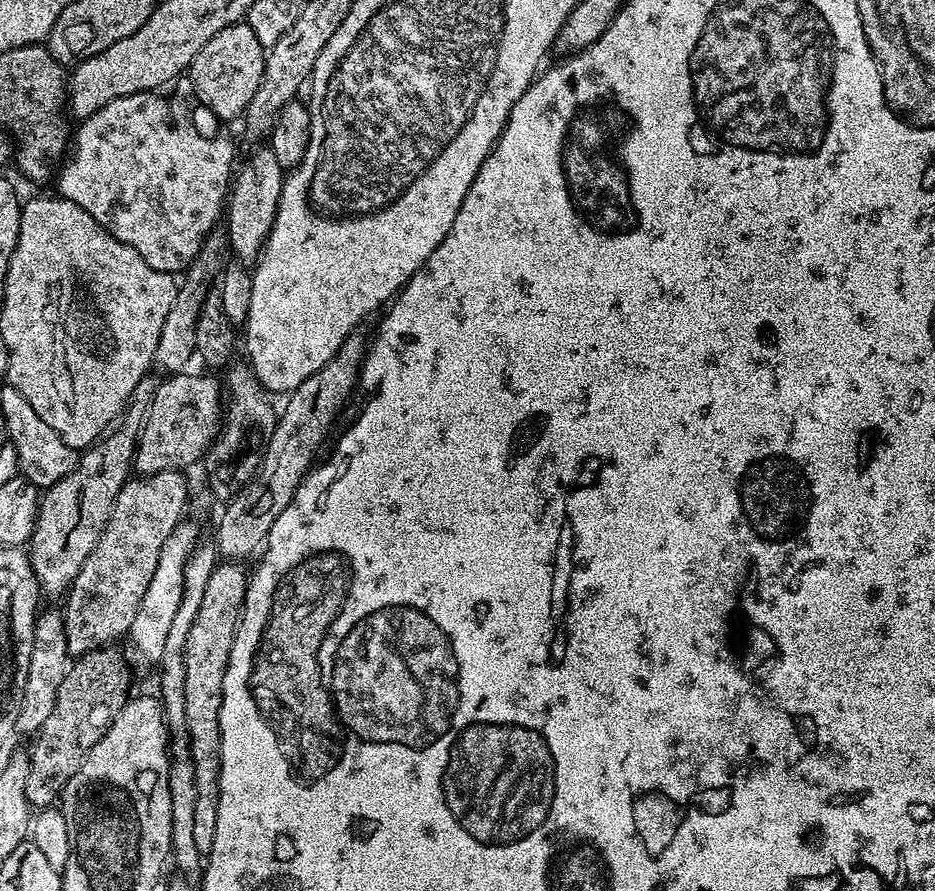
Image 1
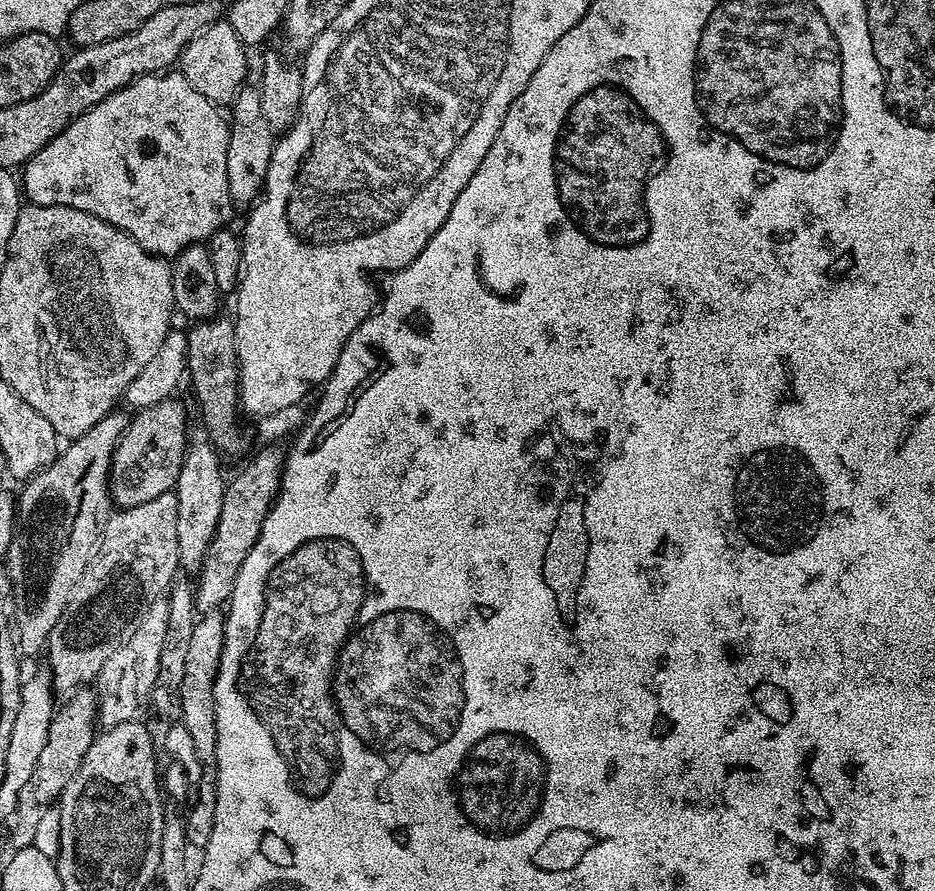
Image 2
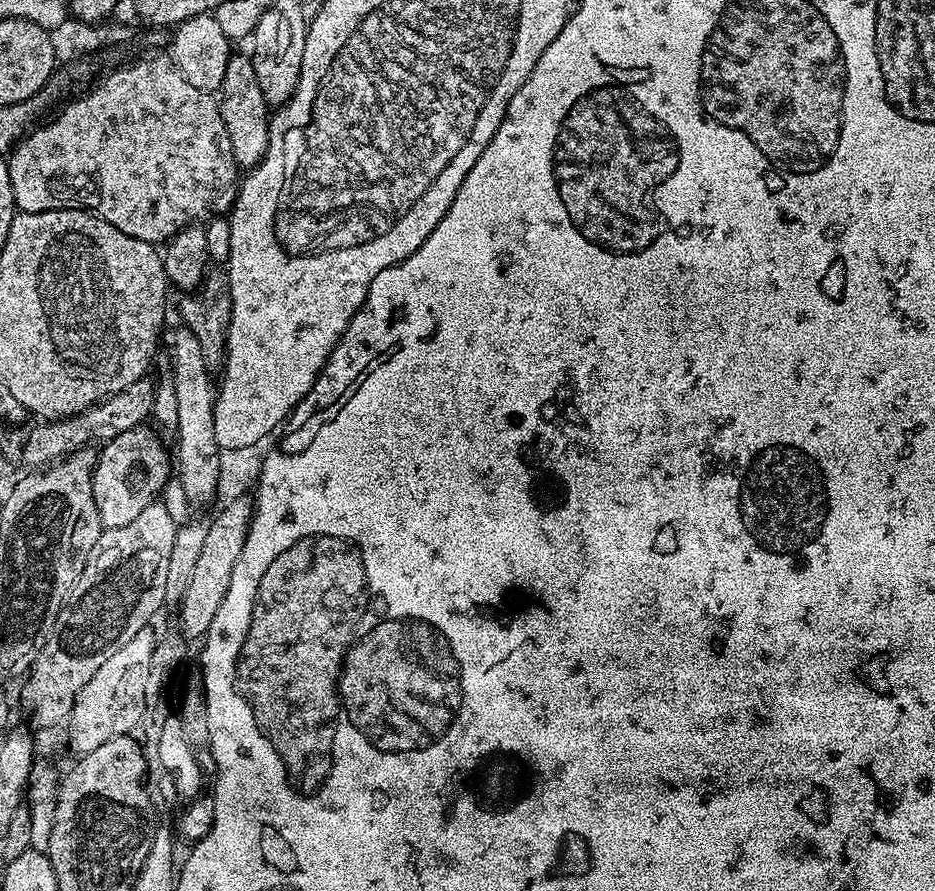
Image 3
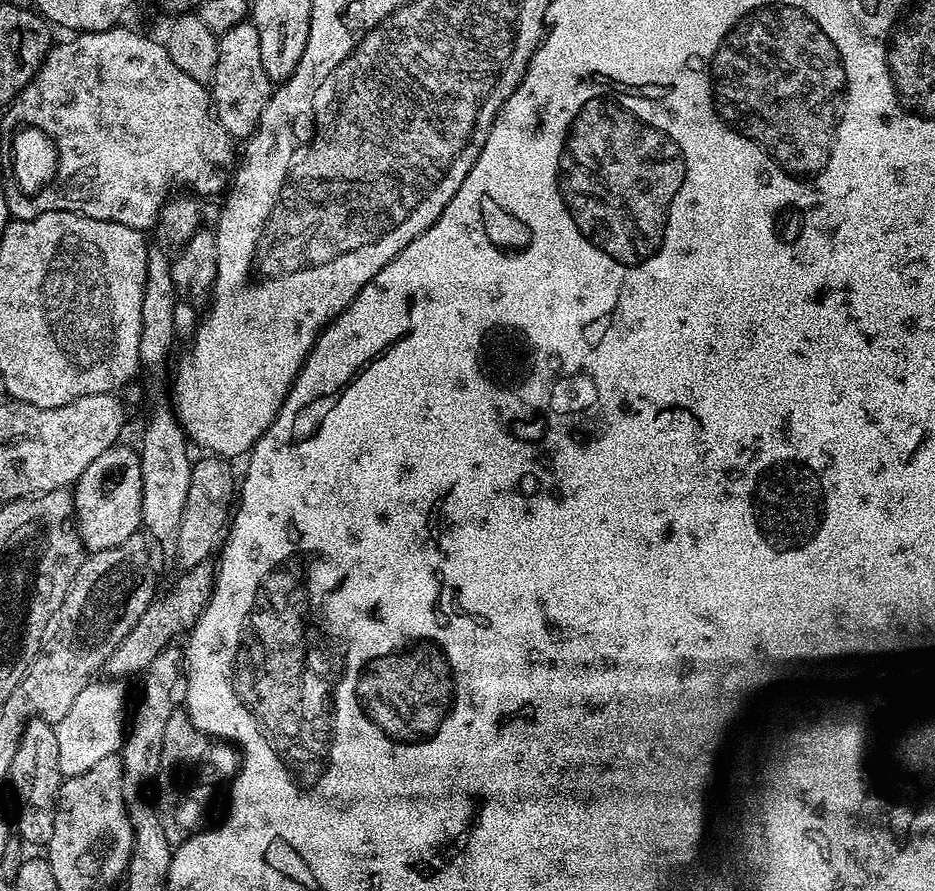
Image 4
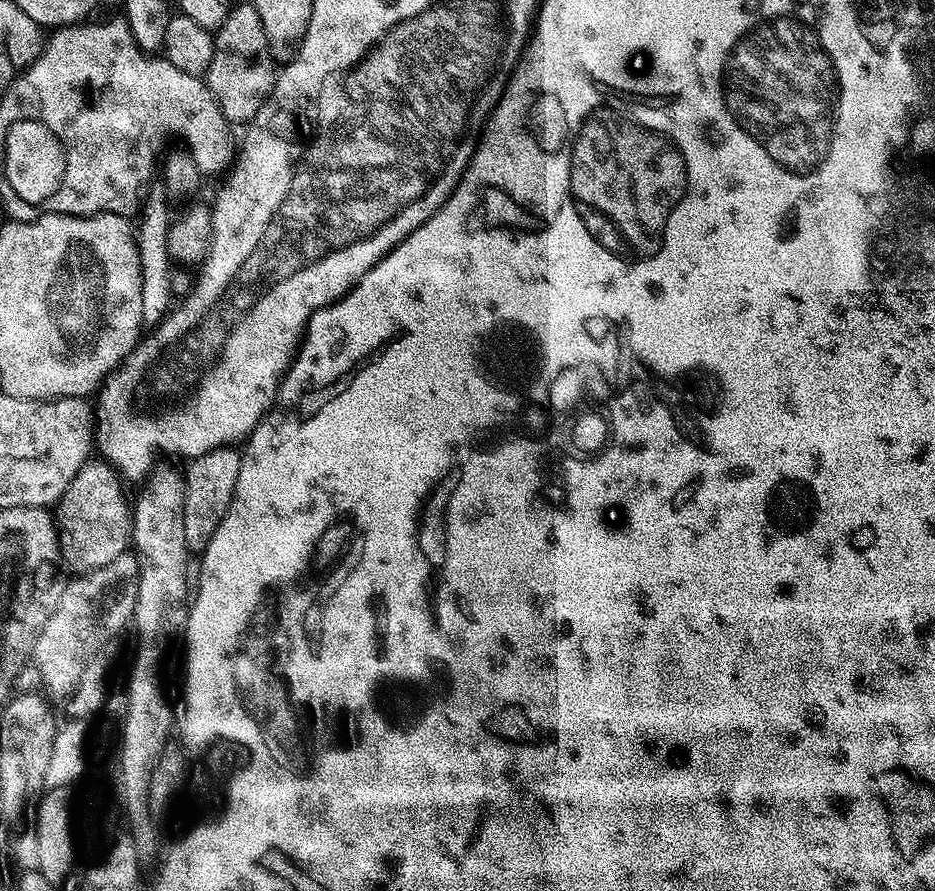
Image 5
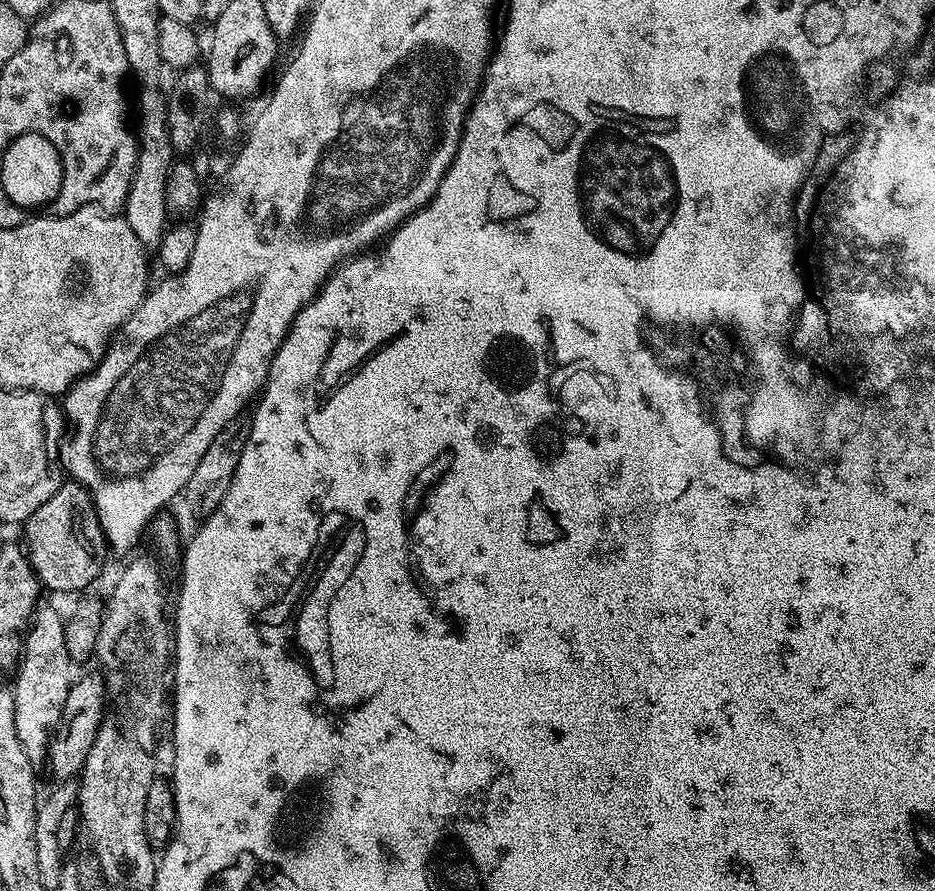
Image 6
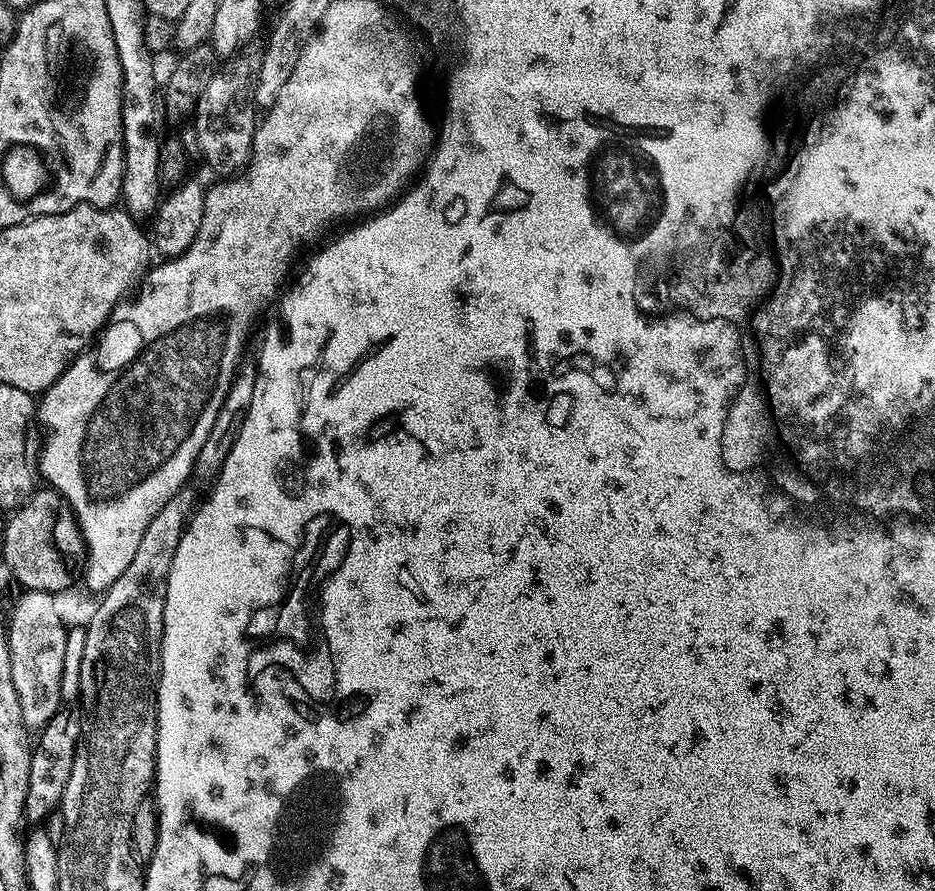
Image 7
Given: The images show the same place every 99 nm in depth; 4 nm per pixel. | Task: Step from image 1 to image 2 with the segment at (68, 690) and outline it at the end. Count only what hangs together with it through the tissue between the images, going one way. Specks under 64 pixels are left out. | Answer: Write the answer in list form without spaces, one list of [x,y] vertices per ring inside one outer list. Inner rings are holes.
[[[83,688],[67,697],[52,716],[50,731],[46,736],[46,743],[38,754],[37,765],[30,774],[30,779],[22,786],[18,794],[18,802],[12,813],[10,828],[11,847],[13,849],[29,848],[34,840],[34,830],[42,820],[44,813],[51,809],[69,784],[70,779],[77,772],[85,757],[86,750],[92,745],[96,736],[97,695],[90,688]]]

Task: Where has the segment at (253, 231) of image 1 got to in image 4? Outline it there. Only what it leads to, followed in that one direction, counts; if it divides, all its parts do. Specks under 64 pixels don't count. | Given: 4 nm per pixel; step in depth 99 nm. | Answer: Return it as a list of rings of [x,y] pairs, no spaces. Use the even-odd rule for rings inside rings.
[[[245,22],[219,33],[218,62],[210,81],[210,95],[218,122],[233,141],[247,141],[258,126],[273,91],[274,81],[262,67],[262,45],[258,42],[256,27]]]

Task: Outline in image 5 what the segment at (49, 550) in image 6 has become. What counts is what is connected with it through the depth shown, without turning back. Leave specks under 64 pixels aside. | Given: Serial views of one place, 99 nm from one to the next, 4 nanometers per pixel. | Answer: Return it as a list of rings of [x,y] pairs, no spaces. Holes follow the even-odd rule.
[[[106,462],[83,464],[70,486],[54,505],[54,519],[60,540],[60,558],[76,574],[93,572],[129,551],[132,543],[130,502],[124,498],[121,479]]]

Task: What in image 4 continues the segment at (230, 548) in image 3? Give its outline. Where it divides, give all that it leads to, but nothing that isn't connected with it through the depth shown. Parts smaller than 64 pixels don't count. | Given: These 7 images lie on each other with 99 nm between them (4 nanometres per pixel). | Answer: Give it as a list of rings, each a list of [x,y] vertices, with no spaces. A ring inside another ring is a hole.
[[[205,562],[193,568],[181,571],[180,577],[172,584],[172,589],[164,597],[153,599],[152,605],[134,622],[134,630],[114,646],[114,654],[104,663],[103,671],[112,678],[127,678],[135,674],[143,674],[154,662],[162,650],[173,647],[176,639],[183,637],[192,631],[192,627],[198,622],[202,610],[210,602],[212,591],[216,585],[217,565]]]

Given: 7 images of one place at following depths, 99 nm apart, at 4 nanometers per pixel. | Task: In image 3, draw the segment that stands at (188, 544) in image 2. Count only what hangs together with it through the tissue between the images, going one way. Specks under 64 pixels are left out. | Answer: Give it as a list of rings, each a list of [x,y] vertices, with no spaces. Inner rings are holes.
[[[183,326],[177,327],[170,344],[170,379],[175,386],[175,398],[178,407],[178,422],[174,429],[177,454],[174,454],[176,479],[180,482],[183,494],[194,504],[208,501],[220,486],[218,478],[219,452],[217,438],[214,437],[215,387],[210,380],[210,369],[202,354],[202,346],[197,336]]]

